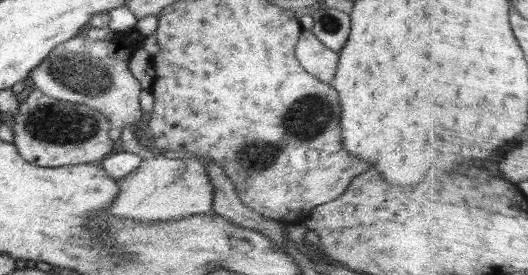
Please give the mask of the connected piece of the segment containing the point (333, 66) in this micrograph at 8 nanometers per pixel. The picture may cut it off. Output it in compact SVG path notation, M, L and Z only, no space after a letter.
M303 30L295 47L300 65L322 83L329 84L336 73L339 53L331 51L311 30Z

